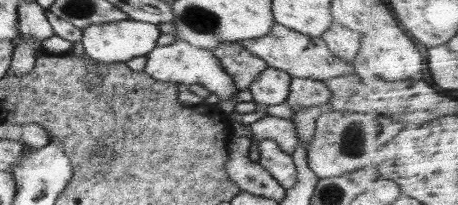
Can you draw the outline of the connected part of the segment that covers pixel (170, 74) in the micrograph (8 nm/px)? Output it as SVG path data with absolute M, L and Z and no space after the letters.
M176 39L171 45L156 45L147 55L147 63L143 71L153 76L159 81L171 81L179 85L191 85L198 83L207 89L211 94L215 94L219 102L217 106L222 113L231 113L235 111L237 102L233 101L233 97L239 91L232 80L232 77L225 73L223 66L219 63L219 59L213 55L213 52L199 49L189 45L183 40Z

